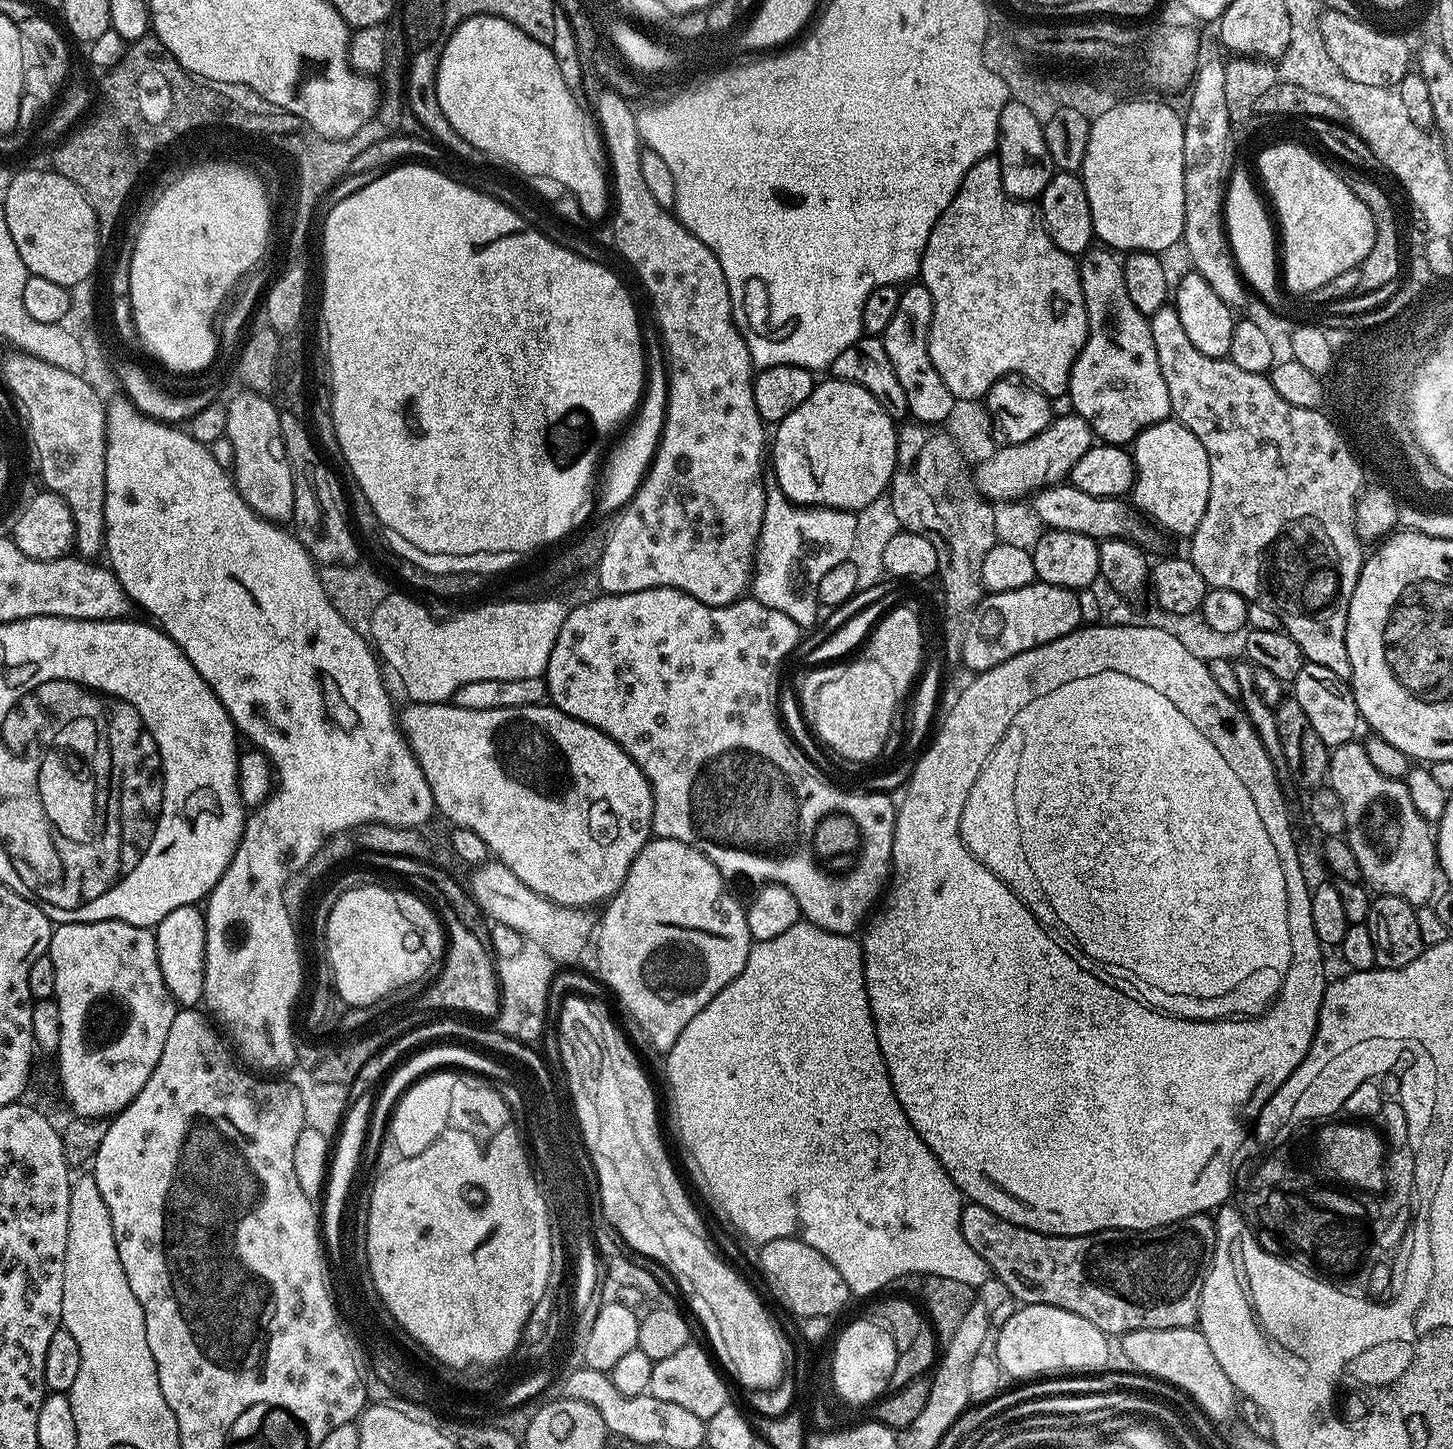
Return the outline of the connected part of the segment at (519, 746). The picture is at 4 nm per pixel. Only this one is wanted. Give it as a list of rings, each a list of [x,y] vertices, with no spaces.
[[[455,702],[443,704],[409,703],[405,712],[401,711],[398,722],[408,737],[408,747],[416,755],[422,766],[422,774],[426,774],[426,782],[432,791],[436,803],[436,812],[444,815],[450,825],[457,829],[473,831],[482,838],[489,853],[499,863],[507,866],[514,875],[530,890],[539,896],[551,900],[553,904],[564,904],[568,908],[591,909],[591,904],[603,905],[620,891],[622,882],[634,862],[634,858],[642,851],[653,835],[652,815],[656,799],[652,796],[652,786],[644,776],[644,771],[611,740],[605,732],[574,718],[565,712],[559,712],[555,706],[531,704],[525,708],[503,708],[502,710],[466,710]]]

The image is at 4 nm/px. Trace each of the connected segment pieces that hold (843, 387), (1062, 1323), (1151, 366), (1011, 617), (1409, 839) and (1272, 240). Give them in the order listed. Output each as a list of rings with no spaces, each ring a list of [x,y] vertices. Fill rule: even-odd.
[[[827,379],[813,387],[810,398],[806,398],[798,410],[786,414],[786,418],[775,425],[776,441],[770,444],[770,468],[776,471],[775,487],[792,503],[859,513],[860,508],[870,507],[883,492],[885,495],[889,491],[898,463],[897,425],[862,386]]]
[[[1024,1304],[1020,1306],[1013,1316],[1008,1316],[1004,1320],[1004,1325],[1000,1328],[1000,1333],[995,1333],[996,1351],[994,1357],[996,1363],[1005,1373],[1017,1376],[1020,1380],[1031,1381],[1033,1378],[1048,1378],[1053,1374],[1096,1374],[1099,1368],[1104,1368],[1108,1364],[1108,1343],[1109,1337],[1094,1322],[1086,1322],[1078,1314],[1070,1310],[1062,1310],[1058,1306],[1049,1304]]]
[[[1092,246],[1079,257],[1080,285],[1088,315],[1088,337],[1068,379],[1067,399],[1072,399],[1071,411],[1081,416],[1092,428],[1093,437],[1105,444],[1128,446],[1142,430],[1172,416],[1170,390],[1166,390],[1166,378],[1158,366],[1158,350],[1154,350],[1154,338],[1150,334],[1149,317],[1142,315],[1126,294],[1126,278],[1121,257],[1104,246]]]
[[[1033,582],[1022,586],[1022,590],[993,592],[985,595],[966,621],[964,641],[961,646],[963,667],[968,667],[969,673],[972,674],[985,672],[1002,662],[1006,662],[1006,658],[1014,658],[1014,654],[1022,654],[1026,650],[1034,650],[1046,642],[1054,642],[1081,627],[1081,624],[1079,598],[1073,589],[1043,582]]]
[[[1353,742],[1339,744],[1337,748],[1331,749],[1328,758],[1327,783],[1342,802],[1346,839],[1350,850],[1354,850],[1354,858],[1358,858],[1358,866],[1362,866],[1363,883],[1373,893],[1402,898],[1413,906],[1427,905],[1437,891],[1436,842],[1429,822],[1424,820],[1414,808],[1413,799],[1410,798],[1410,790],[1405,781],[1395,780],[1386,774],[1378,774],[1378,770],[1374,770],[1374,765],[1370,762],[1370,754],[1366,754],[1364,744]]]
[[[1240,170],[1233,171],[1226,185],[1224,201],[1224,223],[1228,243],[1231,244],[1232,254],[1236,257],[1236,267],[1249,289],[1265,303],[1276,306],[1280,300],[1280,292],[1282,293],[1282,284],[1278,279],[1278,236],[1274,231],[1269,209],[1265,201],[1261,200],[1256,197],[1256,188],[1252,185],[1251,178]]]

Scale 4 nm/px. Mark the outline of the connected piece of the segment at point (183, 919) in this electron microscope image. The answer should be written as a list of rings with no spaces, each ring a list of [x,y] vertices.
[[[187,904],[178,910],[170,910],[166,918],[157,924],[154,929],[156,937],[156,949],[158,950],[158,962],[162,970],[162,978],[170,990],[170,994],[180,1008],[196,1008],[204,999],[204,914],[199,907]]]

